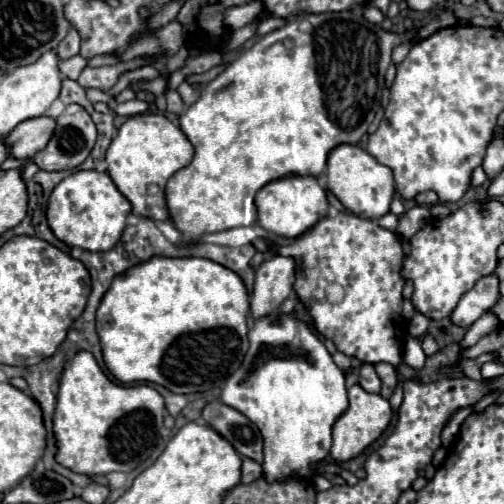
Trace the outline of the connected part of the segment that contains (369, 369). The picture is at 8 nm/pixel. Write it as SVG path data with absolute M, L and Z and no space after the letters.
M364 364L362 366L362 370L360 370L360 386L366 392L372 392L372 394L378 394L380 392L380 378L374 372L374 366L372 364Z

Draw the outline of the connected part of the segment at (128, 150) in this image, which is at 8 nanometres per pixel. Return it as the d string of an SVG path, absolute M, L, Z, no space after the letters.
M146 112L128 118L120 126L118 136L112 140L106 152L106 162L108 162L108 174L112 176L116 188L130 200L132 214L150 220L170 222L170 214L164 200L164 186L176 170L192 162L192 156L194 156L194 146L178 126L174 126L162 114Z

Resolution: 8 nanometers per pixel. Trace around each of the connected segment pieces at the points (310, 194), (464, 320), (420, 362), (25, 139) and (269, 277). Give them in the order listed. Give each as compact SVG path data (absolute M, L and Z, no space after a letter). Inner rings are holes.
M284 176L272 180L256 194L254 202L258 208L258 224L264 230L284 238L298 238L316 222L320 222L328 212L326 190L320 186L316 176Z
M484 276L480 278L472 290L468 290L458 306L454 308L450 320L456 326L468 328L472 326L488 308L498 300L498 280L494 276Z
M408 336L403 342L402 349L402 358L406 364L416 370L424 367L426 356L423 355L423 349L419 340Z
M38 116L20 122L8 136L6 144L10 148L10 154L18 160L34 158L36 152L44 150L48 140L52 138L52 132L56 128L56 120L50 116Z
M276 256L264 260L256 270L254 292L250 298L250 314L254 320L270 316L290 296L294 286L294 260Z

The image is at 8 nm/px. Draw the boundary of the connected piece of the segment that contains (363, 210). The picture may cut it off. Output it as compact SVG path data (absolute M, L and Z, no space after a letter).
M340 144L328 156L328 190L346 206L346 210L362 218L380 218L390 210L394 196L394 176L392 170L380 164L372 154L354 144Z

